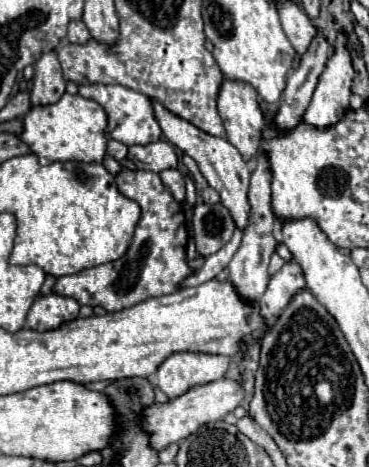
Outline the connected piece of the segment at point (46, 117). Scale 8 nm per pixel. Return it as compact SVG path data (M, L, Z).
M64 94L56 104L44 108L32 108L24 116L24 132L20 140L24 140L32 152L38 156L40 164L54 162L86 162L86 164L102 164L106 156L108 138L104 134L108 124L108 116L104 108L82 96Z

